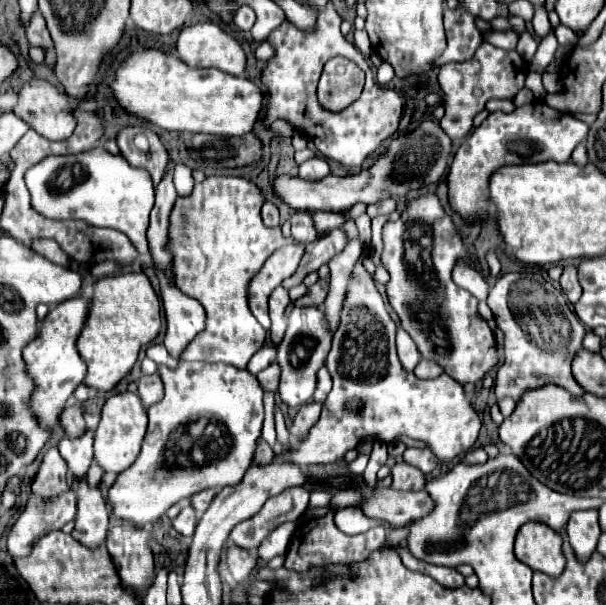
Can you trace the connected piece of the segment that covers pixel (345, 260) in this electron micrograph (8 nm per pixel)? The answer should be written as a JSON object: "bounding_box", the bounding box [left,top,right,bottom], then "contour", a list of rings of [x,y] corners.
{"bounding_box":[323,221,363,333],"contour":[[[347,221],[341,229],[345,229],[345,233],[353,233],[353,241],[349,241],[349,249],[345,249],[345,253],[341,257],[335,257],[333,263],[329,263],[331,279],[329,279],[329,293],[327,293],[323,307],[325,307],[325,319],[329,323],[331,333],[339,327],[341,307],[347,299],[347,287],[349,287],[351,271],[353,271],[353,267],[355,267],[355,263],[363,251],[355,223]]]}

